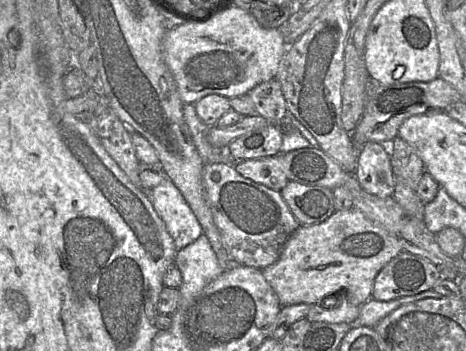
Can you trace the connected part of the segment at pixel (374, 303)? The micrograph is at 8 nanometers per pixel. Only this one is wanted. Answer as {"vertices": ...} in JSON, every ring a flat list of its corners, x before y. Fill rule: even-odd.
{"vertices":[[431,289,416,295,400,297,387,302,369,299,360,306,358,318,352,326,374,327,383,317,402,305,426,298,441,299,442,297,442,295]]}

